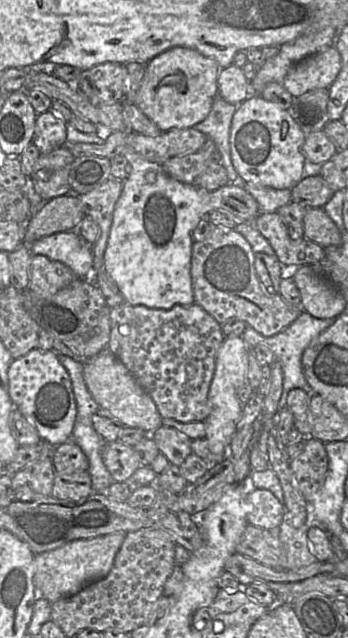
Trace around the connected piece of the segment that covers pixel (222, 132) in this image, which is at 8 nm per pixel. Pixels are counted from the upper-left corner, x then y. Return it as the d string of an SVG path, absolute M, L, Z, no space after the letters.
M217 94L208 116L194 126L196 130L205 134L215 143L222 156L222 165L226 169L228 181L232 184L242 183L230 155L230 127L237 106L225 101Z

